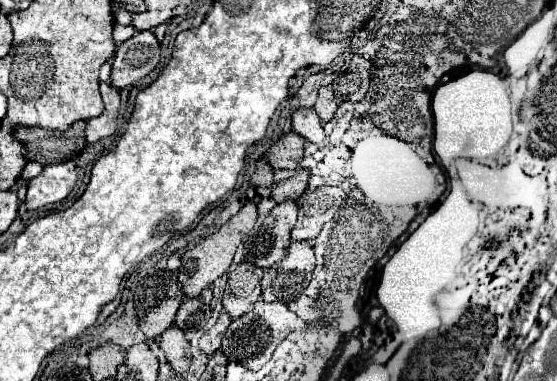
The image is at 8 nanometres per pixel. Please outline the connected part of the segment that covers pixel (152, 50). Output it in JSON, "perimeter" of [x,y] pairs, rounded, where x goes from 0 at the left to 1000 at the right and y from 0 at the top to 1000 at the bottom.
{"perimeter":[[[246,81],[235,102],[210,118],[199,165],[199,218],[214,234],[242,218],[278,181],[289,150],[285,108],[271,81]]]}

